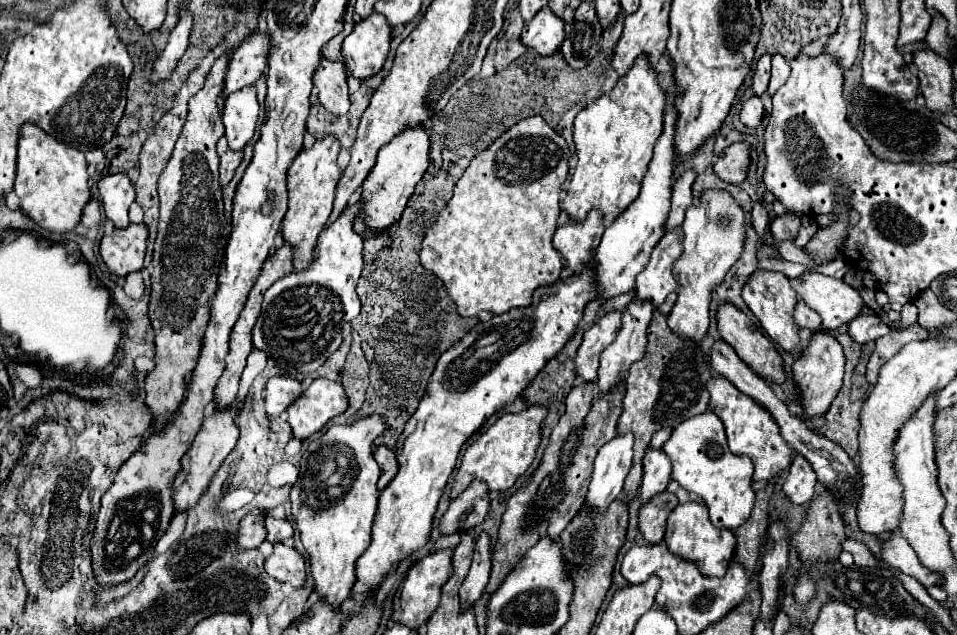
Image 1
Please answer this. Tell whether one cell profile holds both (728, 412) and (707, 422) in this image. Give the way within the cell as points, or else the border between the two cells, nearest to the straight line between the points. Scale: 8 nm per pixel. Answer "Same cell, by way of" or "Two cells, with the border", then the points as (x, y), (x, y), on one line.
Two cells, with the border (709, 409), (724, 424), (729, 450), (733, 454), (749, 457), (753, 461), (754, 472), (752, 482)

